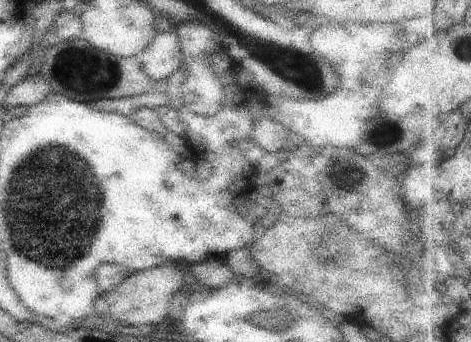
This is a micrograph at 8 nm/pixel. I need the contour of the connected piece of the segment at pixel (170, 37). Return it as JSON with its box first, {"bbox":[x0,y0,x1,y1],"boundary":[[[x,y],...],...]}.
{"bbox":[138,31,182,80],"boundary":[[[158,31],[138,57],[150,80],[167,79],[182,64],[176,33]]]}

